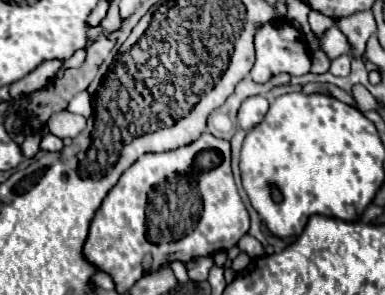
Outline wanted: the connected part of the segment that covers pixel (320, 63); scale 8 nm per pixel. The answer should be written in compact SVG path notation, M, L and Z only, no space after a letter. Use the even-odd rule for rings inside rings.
M313 55L311 61L313 61L311 71L313 71L315 75L321 75L321 73L327 73L327 71L329 71L329 63L331 63L331 61L327 59L327 55Z

